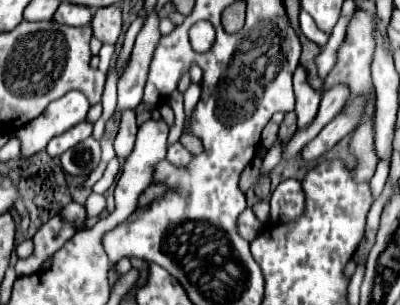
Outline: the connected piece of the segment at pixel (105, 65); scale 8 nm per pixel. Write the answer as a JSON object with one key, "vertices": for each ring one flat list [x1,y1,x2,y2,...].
{"vertices":[[103,44,101,46,101,50,99,50,99,62,98,69,101,72,107,72,111,66,111,62,113,62,113,56,115,56,115,46,111,46,111,44]]}

